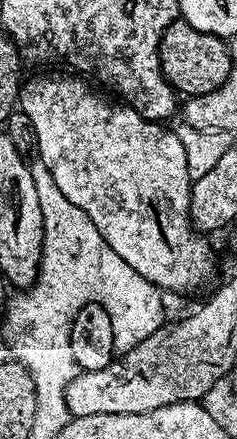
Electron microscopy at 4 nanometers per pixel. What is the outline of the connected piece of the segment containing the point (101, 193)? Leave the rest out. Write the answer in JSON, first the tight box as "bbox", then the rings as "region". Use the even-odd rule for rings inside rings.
{"bbox":[17,73,215,292],"region":[[[43,73],[40,79],[28,78],[19,88],[17,107],[33,121],[38,162],[49,169],[57,189],[65,193],[67,200],[88,214],[109,248],[153,286],[164,292],[195,291],[205,286],[215,275],[215,251],[207,240],[210,238],[193,226],[193,172],[187,164],[185,144],[162,122],[146,120],[131,107],[102,99],[100,92],[82,78],[66,79],[63,75],[66,74]]]}

